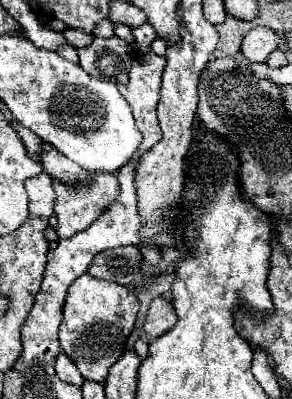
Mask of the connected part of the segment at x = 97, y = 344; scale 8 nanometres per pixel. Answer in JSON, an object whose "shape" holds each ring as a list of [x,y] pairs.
{"shape":[[[82,274],[70,284],[64,304],[64,320],[60,324],[60,346],[86,380],[106,380],[108,368],[126,352],[126,340],[134,328],[138,310],[140,302],[126,286],[96,280],[90,274]]]}

